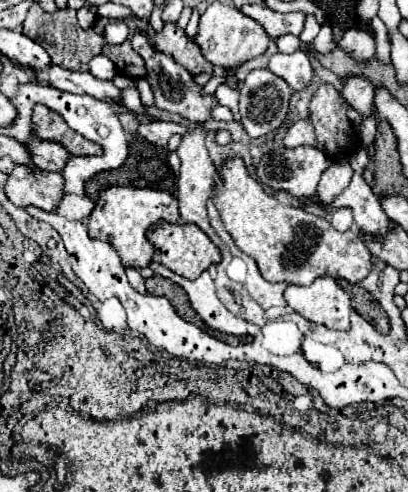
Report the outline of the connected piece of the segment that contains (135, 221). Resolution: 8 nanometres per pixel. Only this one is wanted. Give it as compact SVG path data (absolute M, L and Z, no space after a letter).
M107 187L101 191L99 201L89 217L89 235L93 239L101 239L101 241L107 241L109 245L113 245L125 267L143 269L151 263L151 259L155 255L155 249L147 241L145 231L161 219L167 223L177 223L177 219L179 219L177 199L171 193L157 191L157 189Z

